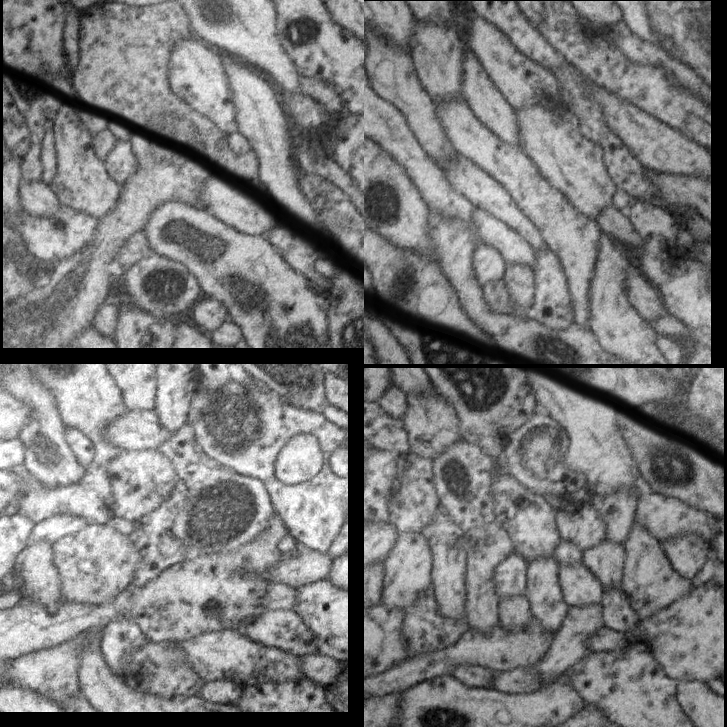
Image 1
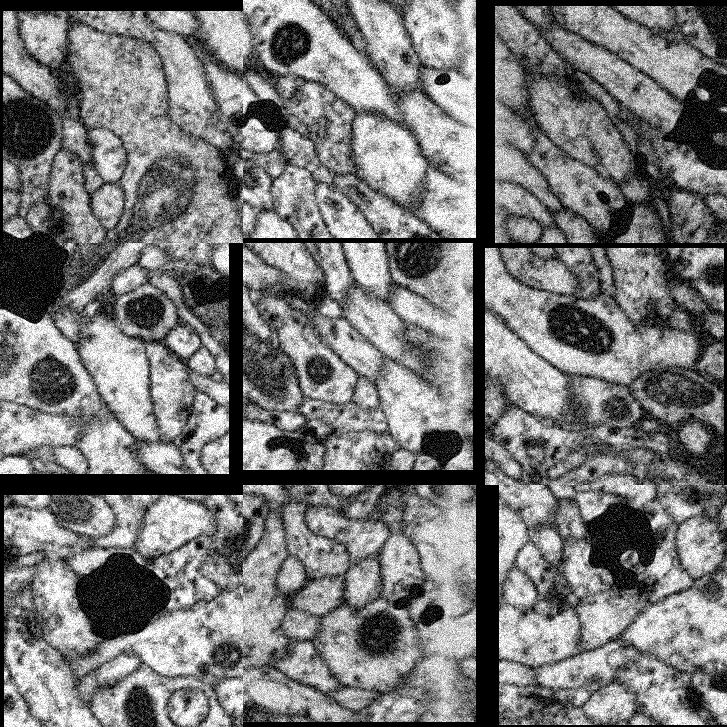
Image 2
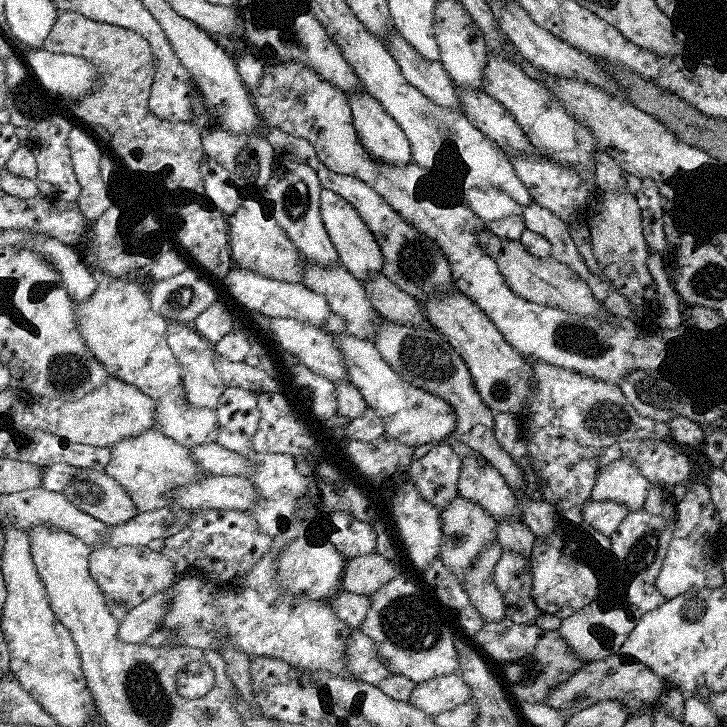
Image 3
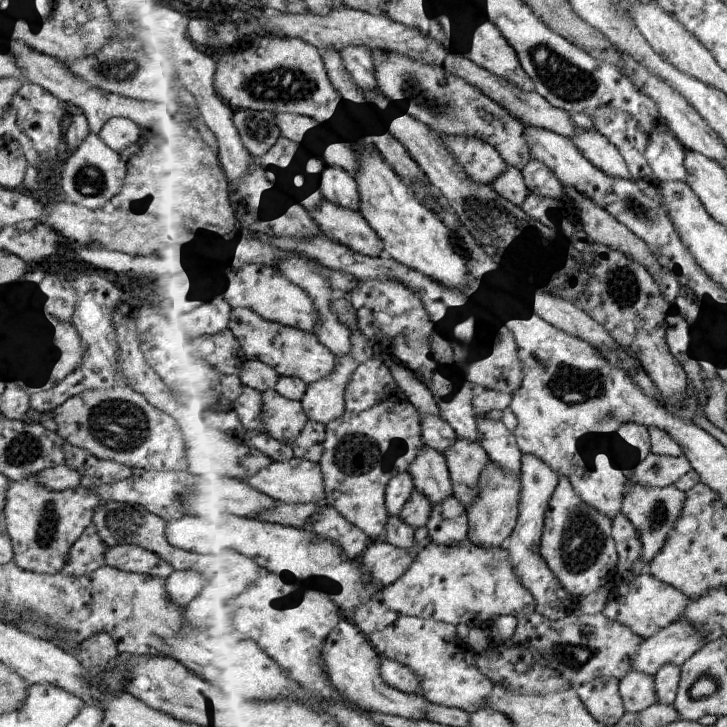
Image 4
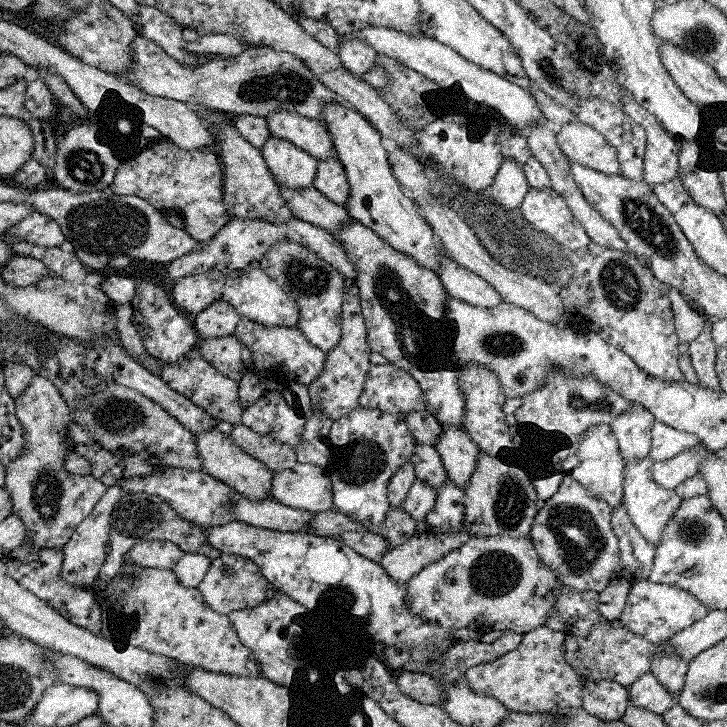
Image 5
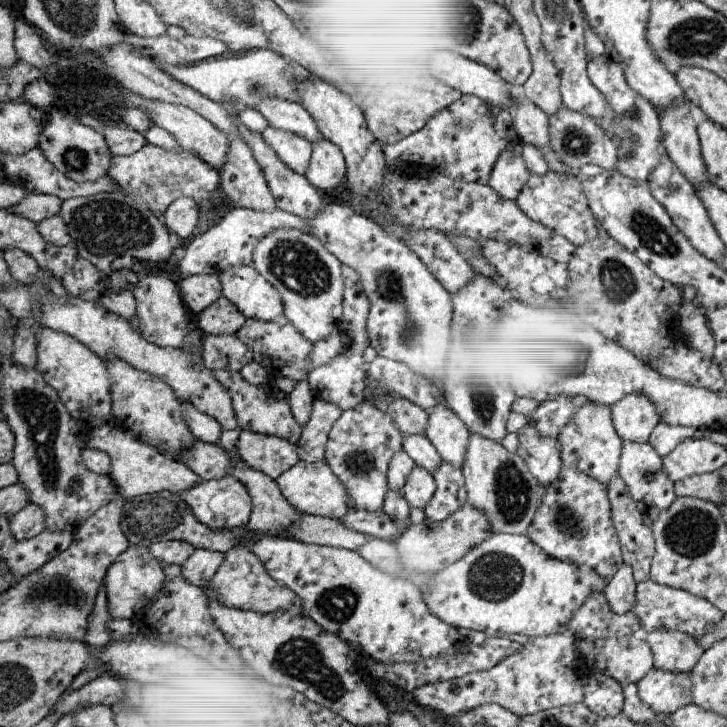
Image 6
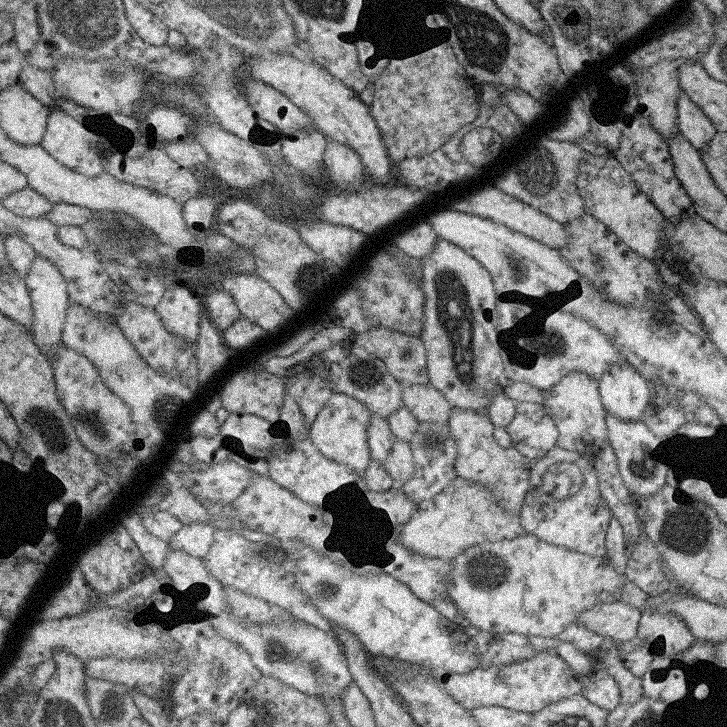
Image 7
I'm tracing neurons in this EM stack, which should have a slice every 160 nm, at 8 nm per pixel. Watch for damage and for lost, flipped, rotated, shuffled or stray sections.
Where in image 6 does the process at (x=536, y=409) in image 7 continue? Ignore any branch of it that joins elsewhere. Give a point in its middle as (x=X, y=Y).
(x=542, y=455)

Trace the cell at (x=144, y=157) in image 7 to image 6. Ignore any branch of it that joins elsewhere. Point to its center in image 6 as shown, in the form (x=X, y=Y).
(x=157, y=177)

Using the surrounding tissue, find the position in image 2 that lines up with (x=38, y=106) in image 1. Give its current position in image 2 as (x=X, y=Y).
(x=30, y=157)

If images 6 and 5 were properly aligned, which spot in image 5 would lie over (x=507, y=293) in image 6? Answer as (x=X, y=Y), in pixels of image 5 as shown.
(x=507, y=293)

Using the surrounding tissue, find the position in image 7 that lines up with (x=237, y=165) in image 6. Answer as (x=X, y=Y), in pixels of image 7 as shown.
(x=252, y=180)

